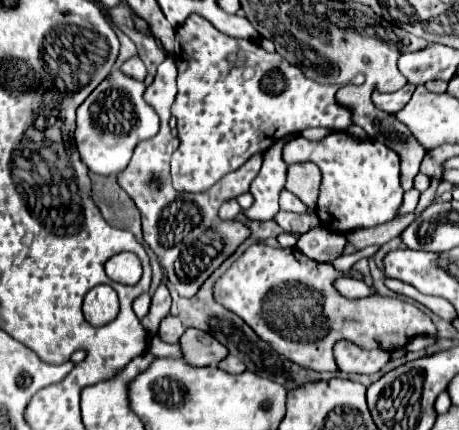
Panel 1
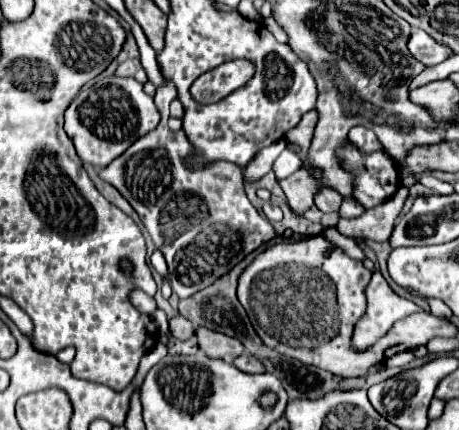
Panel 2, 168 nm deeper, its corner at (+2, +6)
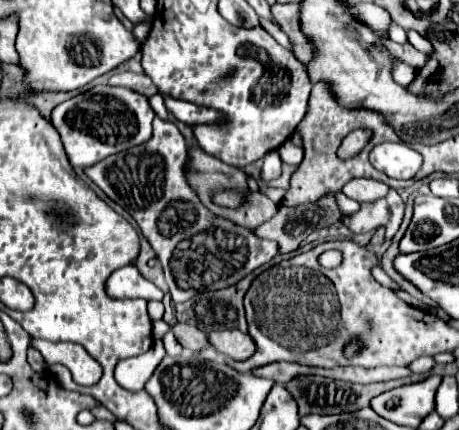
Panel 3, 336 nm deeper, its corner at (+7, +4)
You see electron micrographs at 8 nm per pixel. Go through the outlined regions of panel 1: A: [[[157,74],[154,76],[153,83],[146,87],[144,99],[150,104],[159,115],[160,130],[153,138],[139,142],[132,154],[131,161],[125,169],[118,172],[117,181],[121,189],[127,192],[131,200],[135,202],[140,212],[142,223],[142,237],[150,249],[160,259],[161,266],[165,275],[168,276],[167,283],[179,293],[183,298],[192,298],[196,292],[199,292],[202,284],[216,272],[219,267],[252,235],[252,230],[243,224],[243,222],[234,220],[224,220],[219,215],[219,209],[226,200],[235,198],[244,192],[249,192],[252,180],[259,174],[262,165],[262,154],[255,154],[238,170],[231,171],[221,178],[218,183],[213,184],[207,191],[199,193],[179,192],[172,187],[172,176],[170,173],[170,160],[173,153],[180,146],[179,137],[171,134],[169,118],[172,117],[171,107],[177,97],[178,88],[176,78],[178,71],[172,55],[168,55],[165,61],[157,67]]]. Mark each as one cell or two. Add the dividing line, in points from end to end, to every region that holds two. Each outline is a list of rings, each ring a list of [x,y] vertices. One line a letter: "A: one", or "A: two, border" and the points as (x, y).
A: one

